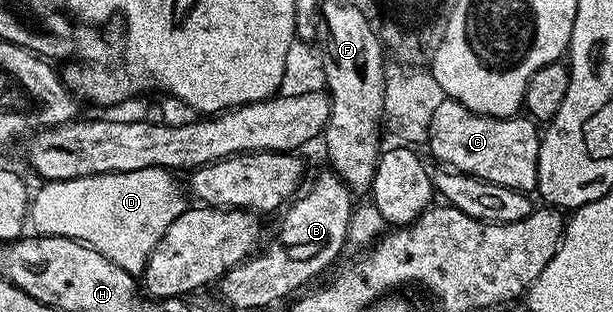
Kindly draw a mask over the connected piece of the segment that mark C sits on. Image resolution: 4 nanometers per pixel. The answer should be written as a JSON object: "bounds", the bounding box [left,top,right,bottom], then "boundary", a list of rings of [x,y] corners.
{"bounds":[429,98,540,194],"boundary":[[[445,98],[432,113],[429,142],[430,152],[439,165],[493,184],[503,184],[517,192],[530,194],[537,189],[540,128],[525,115],[481,116],[459,100]]]}

